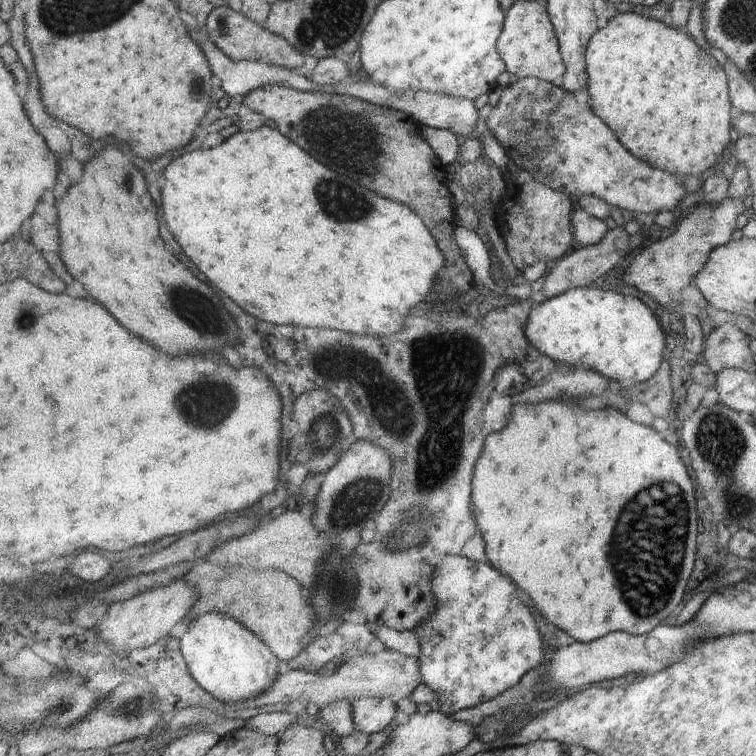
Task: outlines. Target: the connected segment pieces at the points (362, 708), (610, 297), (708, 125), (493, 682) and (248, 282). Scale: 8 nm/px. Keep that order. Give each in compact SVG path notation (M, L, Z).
M365 697L357 699L353 704L353 720L357 731L369 736L389 729L399 711L399 706L389 698Z
M595 286L577 287L535 305L529 316L525 334L531 344L551 360L565 362L571 366L585 364L589 370L595 370L607 380L620 384L642 383L651 378L662 359L666 357L664 333L654 312L635 296L623 296L619 292L601 290Z
M624 12L608 19L606 26L597 31L597 36L592 36L589 39L584 48L584 63L587 65L588 84L586 90L590 99L589 108L592 108L597 116L601 116L601 120L605 120L605 124L609 124L609 128L613 128L613 132L617 132L617 140L621 140L621 144L625 144L629 148L629 152L633 152L633 156L637 156L653 166L665 168L663 172L669 172L673 176L699 177L703 170L708 172L722 163L728 151L727 147L734 139L731 130L731 114L734 111L729 102L725 71L721 67L717 54L707 54L703 48L699 48L691 40L691 36L669 27L667 23L649 20L639 14Z
M461 556L438 558L433 570L432 589L437 608L433 616L421 620L413 632L420 636L423 650L419 656L421 680L437 694L436 702L442 713L455 716L466 708L485 704L521 684L532 670L542 669L547 664L549 658L545 638L539 634L531 612L521 602L517 588L495 568L487 566L483 559Z
M263 126L259 130L243 131L231 135L217 147L189 152L173 159L165 170L163 183L163 208L167 218L167 228L175 234L187 256L197 264L197 268L215 284L219 290L223 290L229 298L233 298L241 308L245 308L249 314L275 322L275 325L291 324L291 326L313 326L313 328L337 328L343 332L353 334L373 334L373 336L395 336L401 330L407 328L405 314L415 304L431 297L432 290L436 286L437 276L445 268L444 254L432 235L424 220L413 212L407 204L401 204L397 200L387 200L369 188L361 188L355 180L349 180L321 162L317 162L311 154L307 154L301 145L295 144L286 137L278 127L269 128Z

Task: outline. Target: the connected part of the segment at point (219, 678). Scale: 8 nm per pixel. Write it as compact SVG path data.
M209 613L195 618L186 626L179 644L191 676L211 696L227 705L257 700L269 692L281 676L278 668L280 657L264 640L229 614Z

